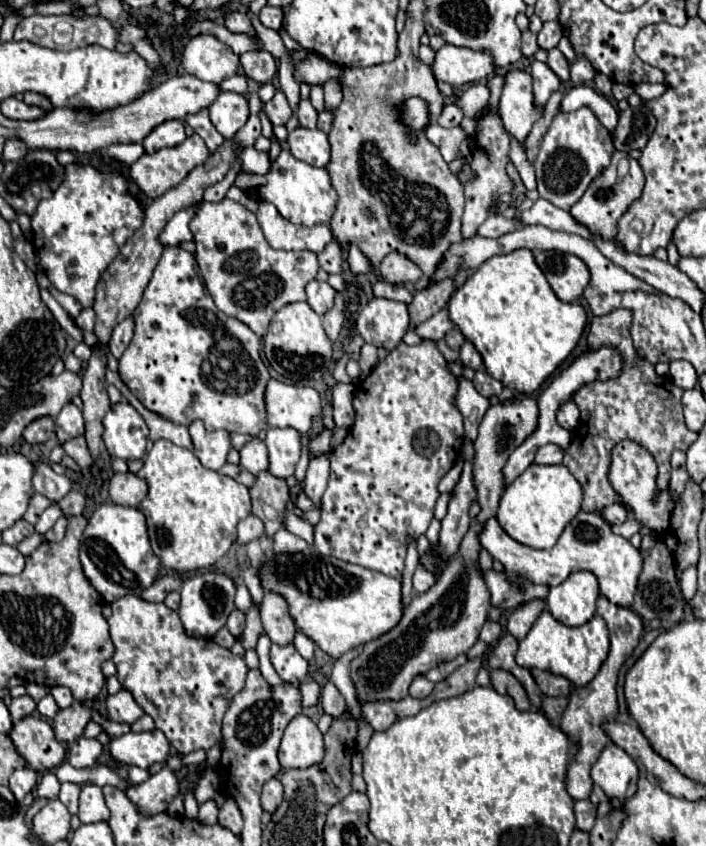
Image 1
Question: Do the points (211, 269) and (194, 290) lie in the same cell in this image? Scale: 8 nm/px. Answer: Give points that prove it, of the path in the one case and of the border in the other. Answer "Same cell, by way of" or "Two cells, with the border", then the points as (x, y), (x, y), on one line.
Two cells, with the border (194, 254), (198, 264), (198, 271), (200, 271), (200, 277), (217, 308), (223, 314), (231, 318), (237, 318), (240, 321)

